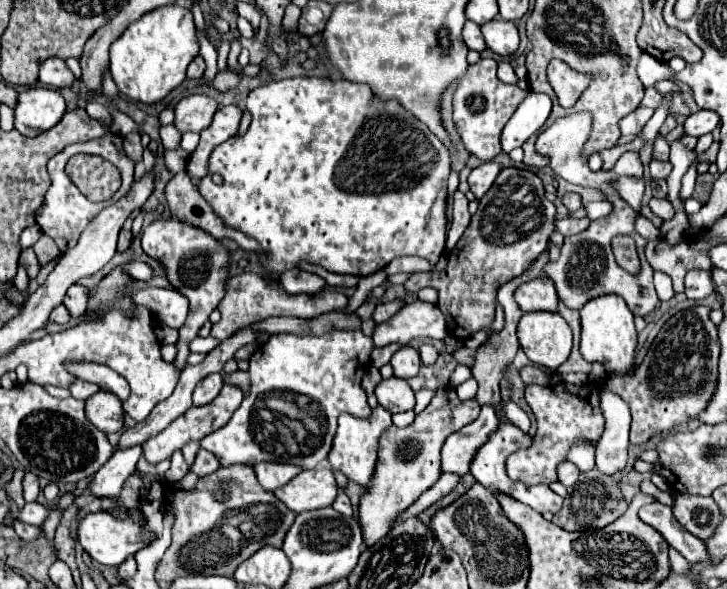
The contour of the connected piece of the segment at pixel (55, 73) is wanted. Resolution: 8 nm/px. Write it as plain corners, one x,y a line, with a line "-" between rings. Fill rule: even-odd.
52,57
42,63
42,67
40,67
40,83
42,85
62,89
62,87
70,87
72,81
74,81
74,75
62,59

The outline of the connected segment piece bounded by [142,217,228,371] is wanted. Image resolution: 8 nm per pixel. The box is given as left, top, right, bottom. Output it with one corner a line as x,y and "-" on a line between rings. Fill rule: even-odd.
156,219
154,223
146,225
142,231
142,249
164,263
168,269
170,283
190,299
190,313
186,323
180,327
180,339
176,343
176,359
172,361
176,369
180,371
186,367
188,355
190,355
190,341
198,335
200,327
208,321
210,313
218,307
218,303
224,297
224,281
228,275
228,251
208,233
202,229
196,229
192,225
186,225
178,219

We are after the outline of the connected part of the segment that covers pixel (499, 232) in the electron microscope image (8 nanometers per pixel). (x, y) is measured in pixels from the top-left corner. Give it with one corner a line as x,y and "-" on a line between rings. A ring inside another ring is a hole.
506,167
496,177
490,191
480,199
478,211
472,215
468,229
452,253
442,273
414,273
406,283
406,291
418,293
422,287
438,289
438,307
446,315
450,335
468,339
480,329
490,329
496,317
496,289
526,267
546,249
554,233
556,205
546,199
542,179
528,171

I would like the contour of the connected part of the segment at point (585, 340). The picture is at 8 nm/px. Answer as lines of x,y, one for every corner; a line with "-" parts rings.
602,295
592,299
580,309
582,317
582,341
580,353
586,361
600,361
606,367
606,373
626,373
634,365
634,349
636,349
636,329
634,315
630,313
626,301
618,295

